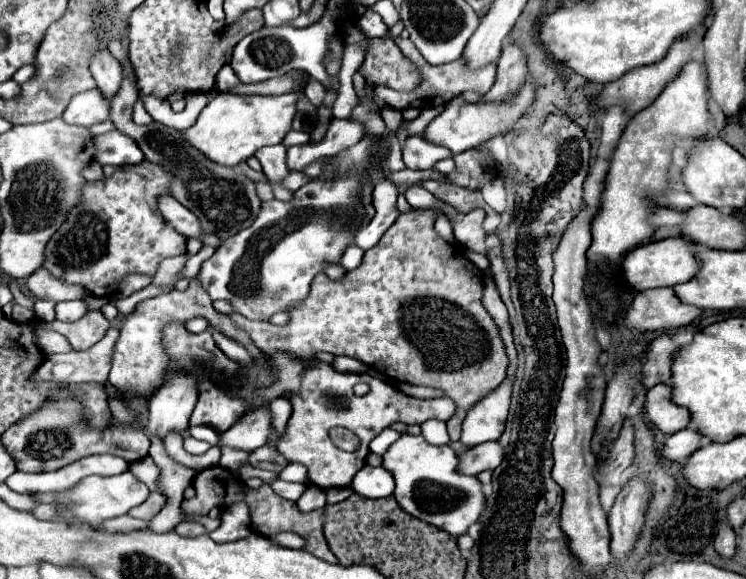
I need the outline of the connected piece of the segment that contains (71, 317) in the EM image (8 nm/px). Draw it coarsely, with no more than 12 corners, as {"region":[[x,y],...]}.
{"region":[[83,300],[59,302],[55,318],[75,322],[87,312]]}

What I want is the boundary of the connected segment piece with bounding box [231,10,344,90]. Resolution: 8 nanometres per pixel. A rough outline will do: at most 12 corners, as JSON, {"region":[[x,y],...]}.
{"region":[[344,18],[263,26],[233,50],[243,84],[303,70],[327,90],[329,38]]}

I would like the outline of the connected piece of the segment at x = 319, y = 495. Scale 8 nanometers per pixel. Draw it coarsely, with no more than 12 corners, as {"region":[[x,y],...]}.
{"region":[[309,484],[297,500],[299,510],[311,512],[325,506],[325,492]]}

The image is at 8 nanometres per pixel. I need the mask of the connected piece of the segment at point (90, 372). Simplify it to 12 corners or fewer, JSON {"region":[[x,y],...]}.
{"region":[[119,332],[87,350],[47,354],[35,380],[107,382]]}

